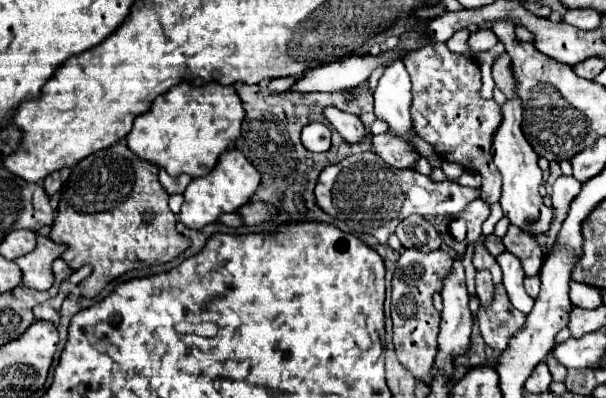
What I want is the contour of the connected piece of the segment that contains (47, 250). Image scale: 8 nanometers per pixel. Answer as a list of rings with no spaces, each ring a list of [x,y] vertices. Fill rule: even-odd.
[[[38,234],[36,248],[16,260],[18,268],[22,270],[22,284],[34,290],[48,290],[52,286],[50,264],[60,254],[60,244]]]

